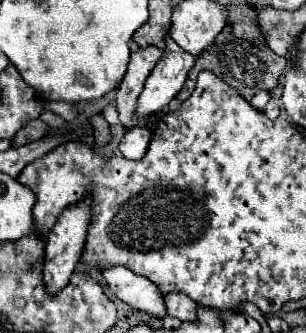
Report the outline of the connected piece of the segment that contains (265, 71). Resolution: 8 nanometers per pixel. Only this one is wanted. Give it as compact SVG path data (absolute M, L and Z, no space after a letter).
M226 25L224 31L216 37L216 41L198 55L196 65L188 73L188 81L184 83L182 91L178 93L178 101L184 101L194 91L196 77L198 77L198 73L202 69L212 71L224 83L234 87L246 101L250 101L262 89L272 91L278 85L278 77L282 75L284 67L286 67L286 59L284 57L278 57L276 53L272 53L266 45L264 47L252 47L252 43L240 43L240 39L232 39L232 27Z

